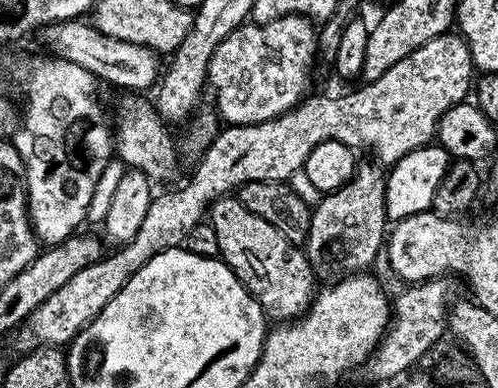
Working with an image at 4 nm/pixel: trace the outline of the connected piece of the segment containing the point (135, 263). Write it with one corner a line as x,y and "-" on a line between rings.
454,31
445,32
443,35
425,42
409,58
401,58
381,78
364,83
364,88
359,88
356,92
347,92
344,96
314,96
308,95
303,103
298,104
293,110
281,114
275,120
266,120
260,124
232,124
223,126
223,129
216,131
210,137
207,149
203,152
203,157
199,160
199,165
195,168
195,173
187,180
187,185
180,192
163,192
152,199
149,210
145,210
145,219
141,221
141,227
137,234
128,244
118,247
115,253
104,255
103,258
94,264
88,264
83,269
73,274
73,278
54,290
45,302
37,306
34,313
28,316
18,329
19,352
26,354
35,348
46,348
48,346
67,346
74,340
75,335
91,321
94,316
101,314
101,310
112,300
120,290
129,282
129,278
149,258
161,254
170,248
178,248
187,239
187,235
208,215
211,203
218,197
234,193
246,180
281,180
290,181
294,172
298,173
303,167
305,158
317,146
326,140
336,140
345,146
356,150
368,148
372,152
374,159
380,165
390,166
397,163
405,154
409,154
418,148
432,143
436,139
439,119
454,104
462,104
468,99
467,91
472,91
473,65
471,62
471,51
467,41
462,35

